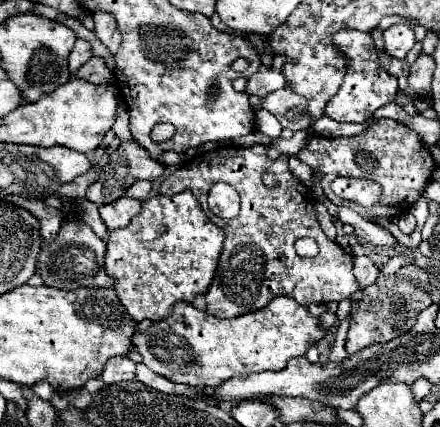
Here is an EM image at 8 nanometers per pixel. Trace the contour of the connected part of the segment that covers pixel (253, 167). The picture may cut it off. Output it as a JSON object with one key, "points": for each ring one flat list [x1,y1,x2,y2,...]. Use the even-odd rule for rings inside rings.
{"points":[[263,145,251,147,219,147,213,151,199,153,171,175,165,177,159,191,161,195,177,195,191,189,199,199,207,217,225,231,225,243,219,259,215,279,207,291,207,313,219,319,233,319,245,313,259,311,269,305,271,299,279,295,289,295,301,305,311,303,331,303,351,299,359,289,353,275,353,257,343,251,341,245,327,239,315,217,315,195,305,187,287,167,287,159,277,161,267,159,267,149],[271,171,279,179,277,189,267,189,261,181,263,173],[225,181,241,197,241,213,235,219,219,219,207,207,207,193,217,183],[299,237,311,237,319,245,319,255,313,259,303,259,295,253,293,243]]}

